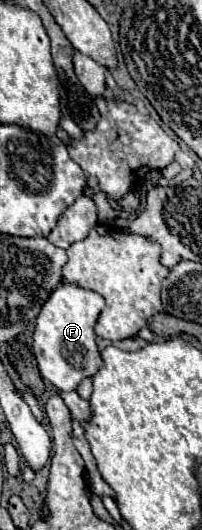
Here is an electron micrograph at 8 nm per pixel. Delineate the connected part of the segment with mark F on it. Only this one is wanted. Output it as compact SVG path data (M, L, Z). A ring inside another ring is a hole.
M65 281L59 283L51 291L49 299L43 303L35 319L33 353L41 377L51 381L59 391L77 389L83 377L93 377L103 365L97 353L95 331L93 331L93 325L103 307L105 307L105 299L97 291L81 287L77 283L65 283Z

